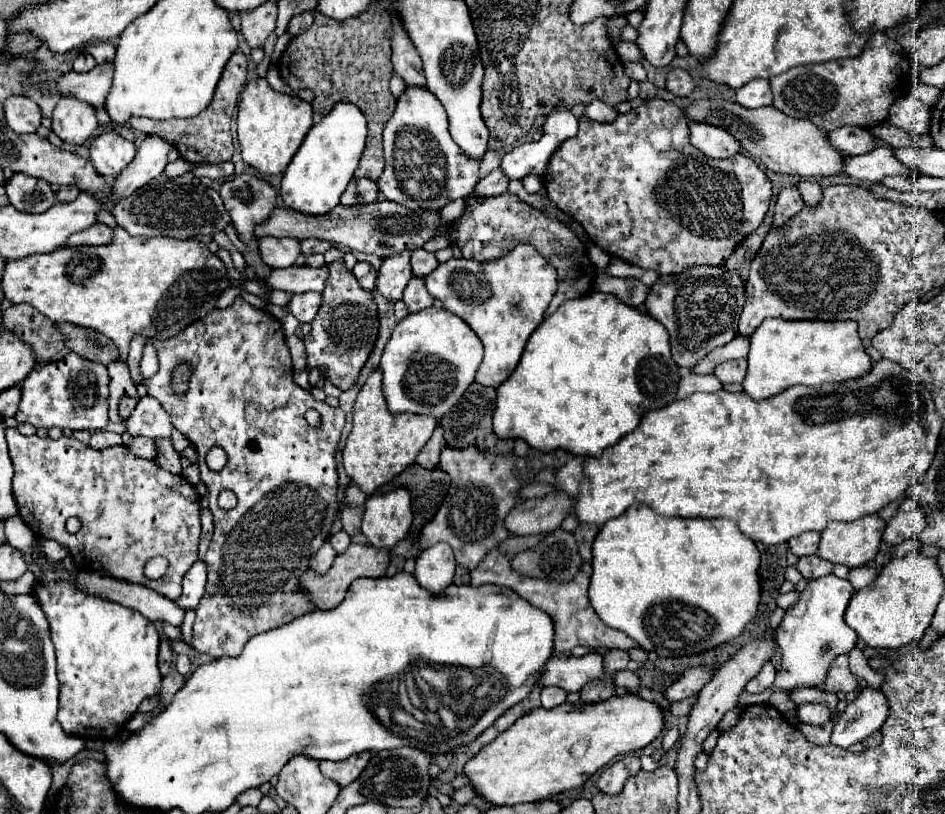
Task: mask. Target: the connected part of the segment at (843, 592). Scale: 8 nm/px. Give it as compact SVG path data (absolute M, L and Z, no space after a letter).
M834 574L810 580L810 584L802 590L800 600L786 610L778 630L776 642L782 652L780 668L776 670L776 680L770 688L760 694L748 694L746 690L740 694L739 702L742 709L746 706L768 703L776 690L794 690L794 688L818 688L826 684L828 668L832 660L840 654L848 654L858 640L858 634L844 624L844 610L850 602L852 586L848 580L838 578Z

